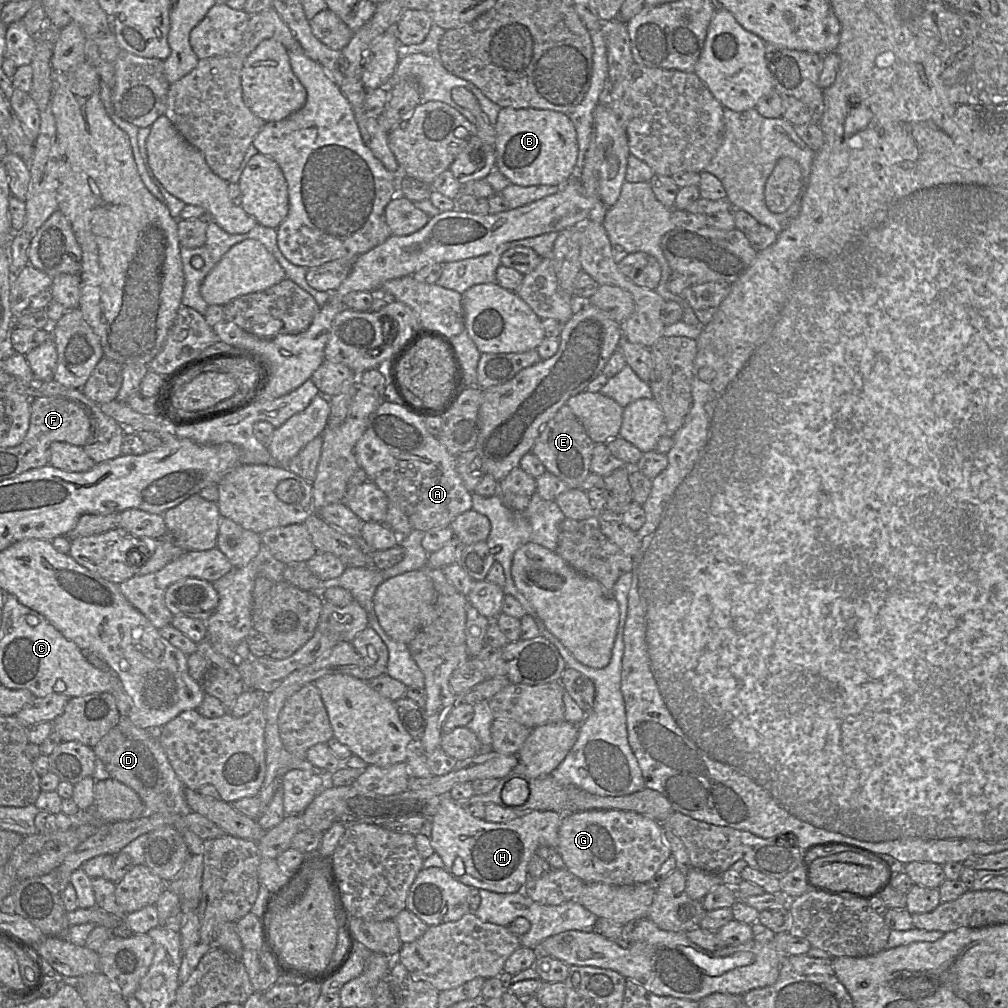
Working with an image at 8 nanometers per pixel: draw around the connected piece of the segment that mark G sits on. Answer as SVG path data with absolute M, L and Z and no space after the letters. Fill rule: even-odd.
M589 810L565 814L558 832L556 850L564 868L587 883L608 885L632 885L648 883L661 865L671 856L671 850L663 835L663 824L648 816L621 810Z

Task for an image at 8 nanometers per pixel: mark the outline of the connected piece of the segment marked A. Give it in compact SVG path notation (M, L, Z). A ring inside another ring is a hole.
M381 401L369 418L367 428L354 448L360 468L364 469L368 481L377 485L389 501L398 505L407 515L413 529L427 532L448 527L457 516L472 509L472 492L463 484L456 470L456 457L451 455L439 439L430 434L424 418L400 404Z

